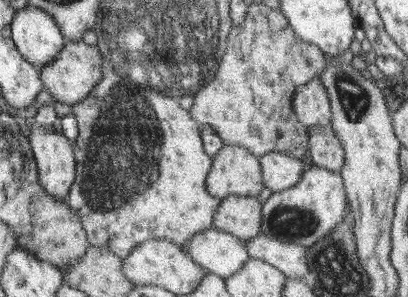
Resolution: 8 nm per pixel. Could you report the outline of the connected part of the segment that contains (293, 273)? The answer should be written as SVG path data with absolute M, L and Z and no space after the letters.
M260 234L247 241L247 247L252 259L274 265L287 279L312 279L307 249L302 245L278 241Z

